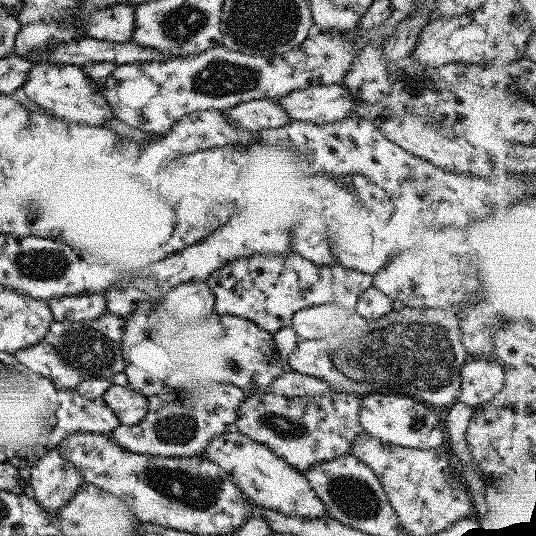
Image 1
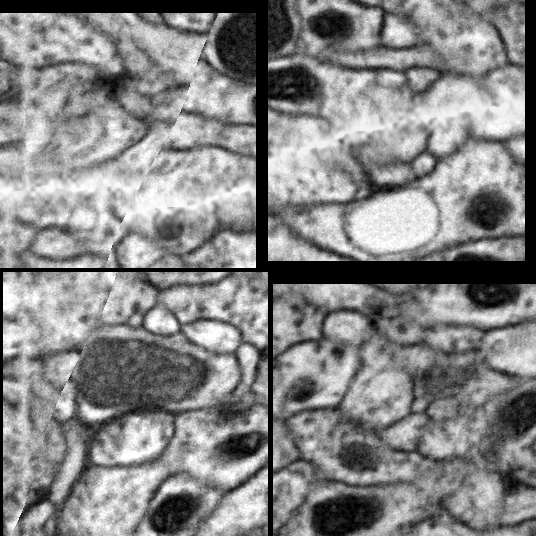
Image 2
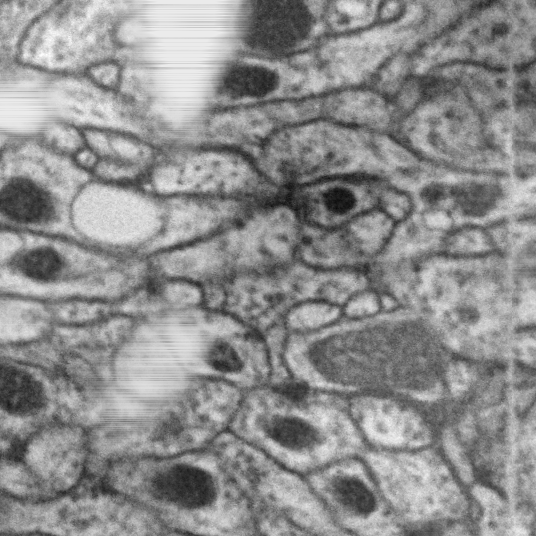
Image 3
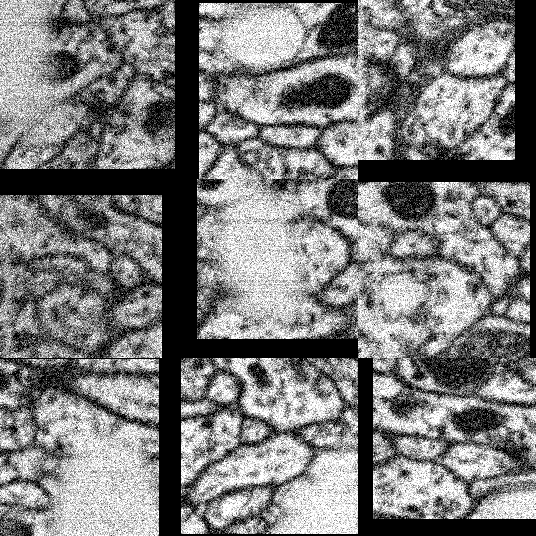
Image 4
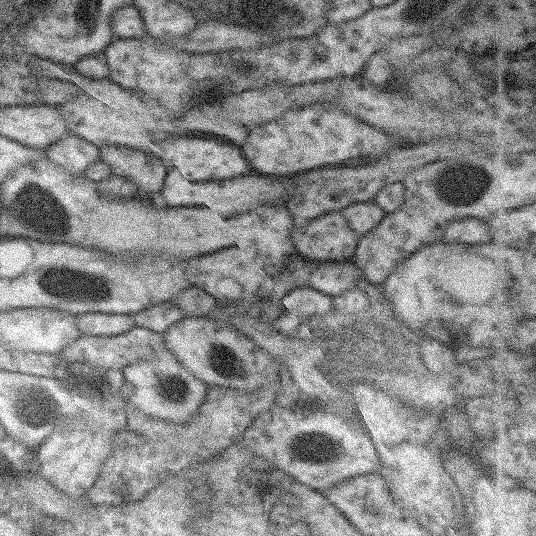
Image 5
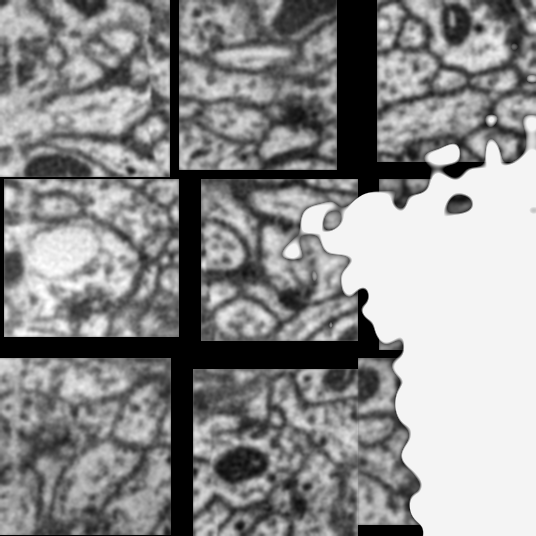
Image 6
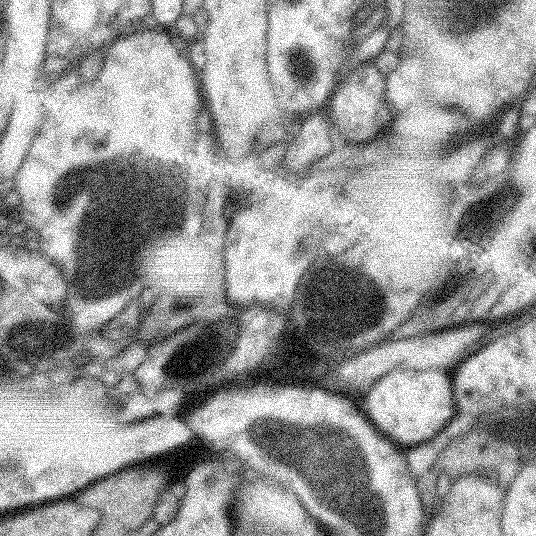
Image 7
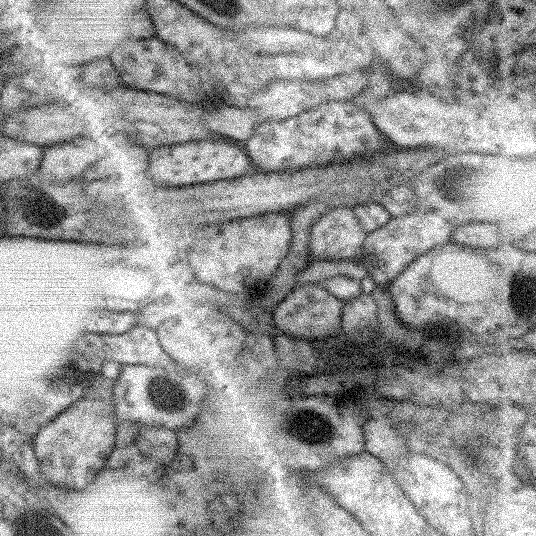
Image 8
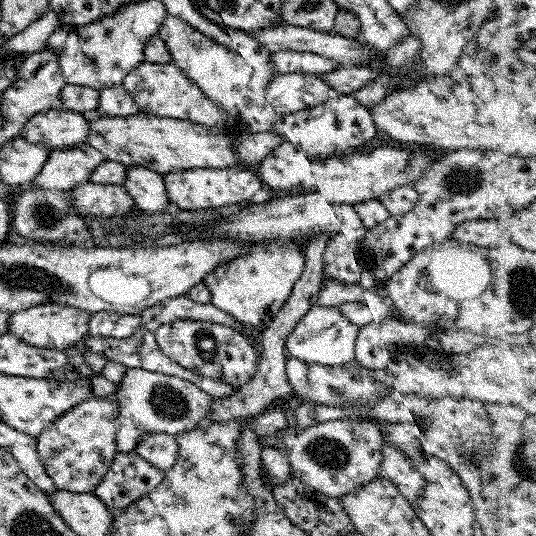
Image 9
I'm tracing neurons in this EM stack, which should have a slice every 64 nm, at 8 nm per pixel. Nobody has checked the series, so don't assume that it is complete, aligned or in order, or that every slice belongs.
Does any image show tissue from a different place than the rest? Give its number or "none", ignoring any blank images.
7

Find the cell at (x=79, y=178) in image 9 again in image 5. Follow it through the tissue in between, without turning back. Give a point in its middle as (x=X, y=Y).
(x=71, y=153)

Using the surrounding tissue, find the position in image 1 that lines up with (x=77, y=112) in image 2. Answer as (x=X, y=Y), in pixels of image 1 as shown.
(x=450, y=111)

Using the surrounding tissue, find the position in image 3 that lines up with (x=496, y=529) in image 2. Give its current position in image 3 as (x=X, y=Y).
(x=29, y=499)

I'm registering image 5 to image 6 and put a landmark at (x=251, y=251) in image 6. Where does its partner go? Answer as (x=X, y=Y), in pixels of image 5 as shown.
(x=296, y=239)

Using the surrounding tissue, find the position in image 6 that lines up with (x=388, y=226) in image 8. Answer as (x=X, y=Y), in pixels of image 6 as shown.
(x=144, y=200)

